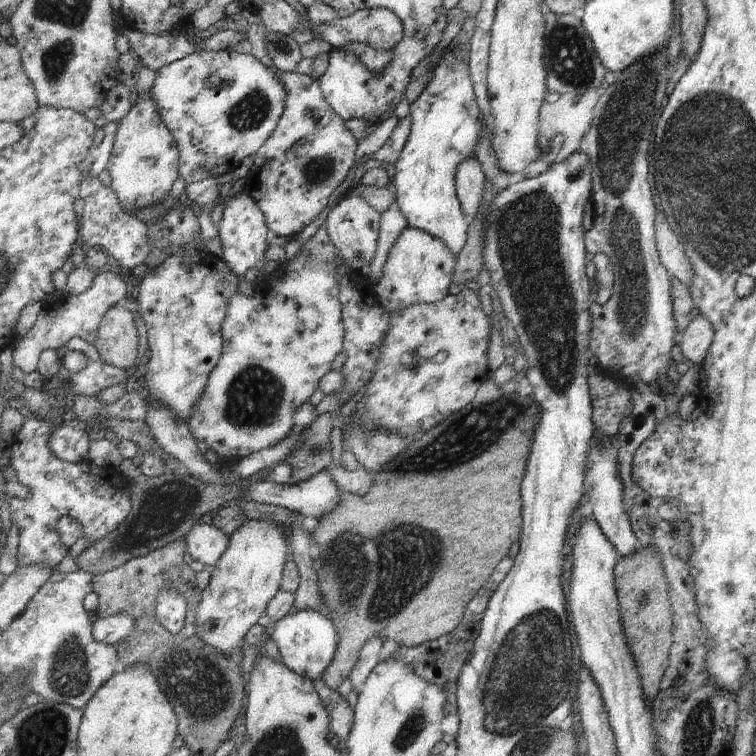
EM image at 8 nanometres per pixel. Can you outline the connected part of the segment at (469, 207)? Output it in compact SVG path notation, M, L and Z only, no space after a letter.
M468 159L458 169L457 185L459 197L470 220L474 218L482 206L488 180L477 159Z

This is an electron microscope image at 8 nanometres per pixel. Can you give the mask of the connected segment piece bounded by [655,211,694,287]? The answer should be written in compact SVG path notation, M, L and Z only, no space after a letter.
M657 212L655 216L655 241L659 257L664 268L672 278L678 279L684 286L693 283L694 271L672 227L668 224L665 212Z

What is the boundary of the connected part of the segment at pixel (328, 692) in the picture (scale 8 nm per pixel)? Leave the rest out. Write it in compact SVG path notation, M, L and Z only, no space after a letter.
M323 678L316 679L314 682L316 688L319 689L320 696L323 696L328 712L331 714L331 730L339 736L342 742L348 742L355 728L355 708L336 689L330 688L330 685L326 684Z

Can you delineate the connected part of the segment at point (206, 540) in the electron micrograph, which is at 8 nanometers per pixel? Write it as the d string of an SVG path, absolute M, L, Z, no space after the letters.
M198 523L186 536L189 553L206 568L216 566L227 553L230 537L216 525Z

